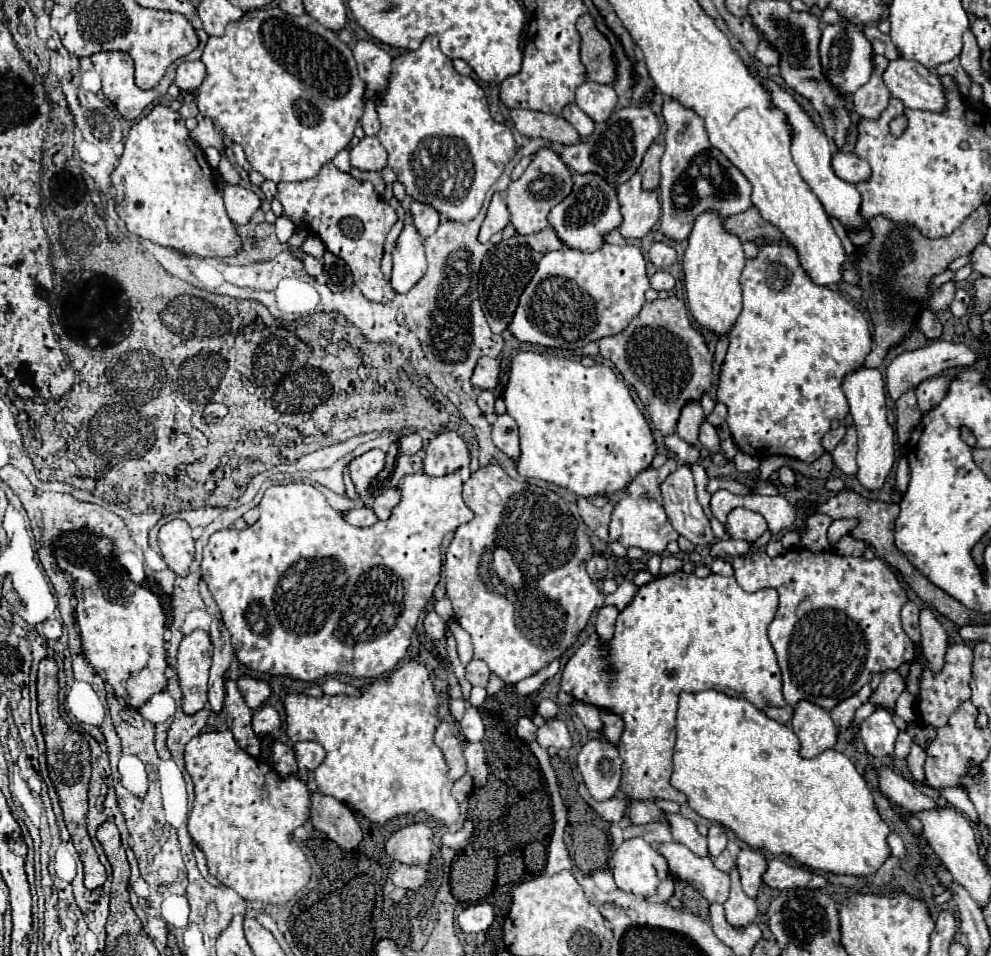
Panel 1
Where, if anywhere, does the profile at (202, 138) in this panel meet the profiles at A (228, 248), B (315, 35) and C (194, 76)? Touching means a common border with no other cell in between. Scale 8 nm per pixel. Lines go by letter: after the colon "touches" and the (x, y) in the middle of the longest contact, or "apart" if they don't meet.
A: touches (193, 139)
B: touches (214, 126)
C: apart

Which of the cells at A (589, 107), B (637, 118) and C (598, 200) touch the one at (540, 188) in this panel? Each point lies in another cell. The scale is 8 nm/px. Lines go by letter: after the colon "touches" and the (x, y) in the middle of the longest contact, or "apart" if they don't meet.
A: apart
B: touches (564, 162)
C: touches (562, 199)

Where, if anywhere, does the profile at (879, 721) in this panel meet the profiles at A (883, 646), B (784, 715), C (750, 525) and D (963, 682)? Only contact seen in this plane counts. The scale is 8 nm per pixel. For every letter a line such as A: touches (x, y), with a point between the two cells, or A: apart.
A: apart
B: apart
C: apart
D: apart

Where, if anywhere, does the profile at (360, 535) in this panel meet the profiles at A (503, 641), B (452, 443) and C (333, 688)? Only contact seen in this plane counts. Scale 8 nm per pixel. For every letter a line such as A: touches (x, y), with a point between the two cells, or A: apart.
A: touches (467, 507)
B: touches (440, 475)
C: touches (326, 677)

